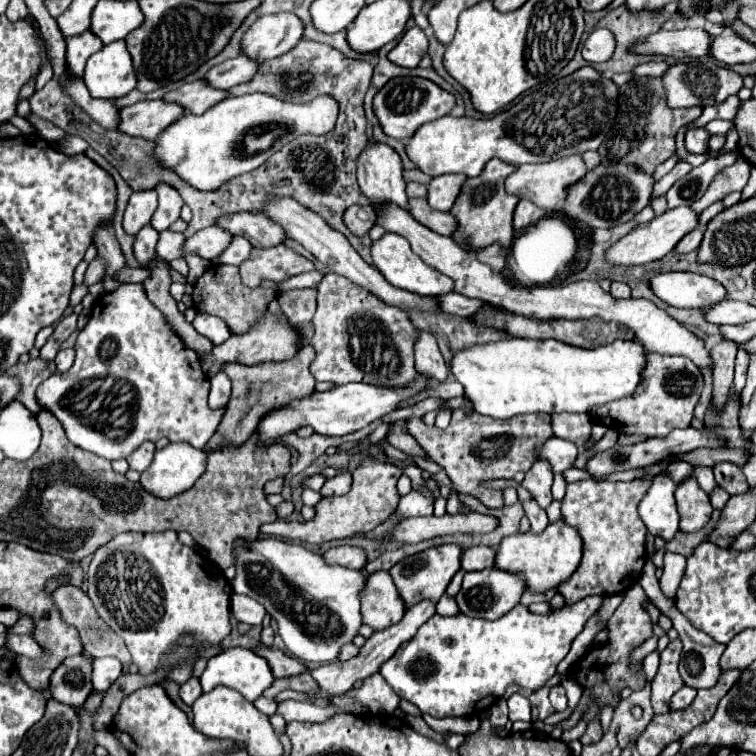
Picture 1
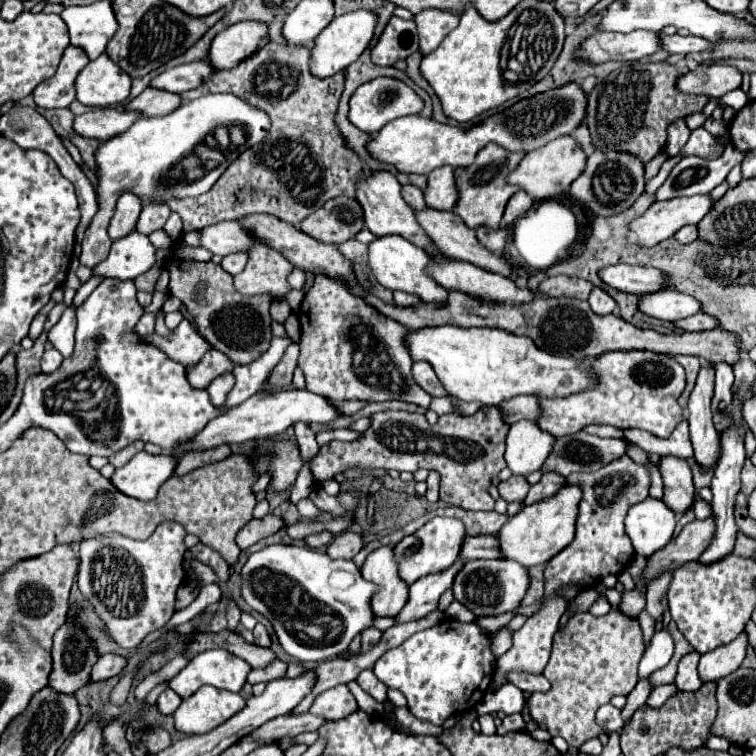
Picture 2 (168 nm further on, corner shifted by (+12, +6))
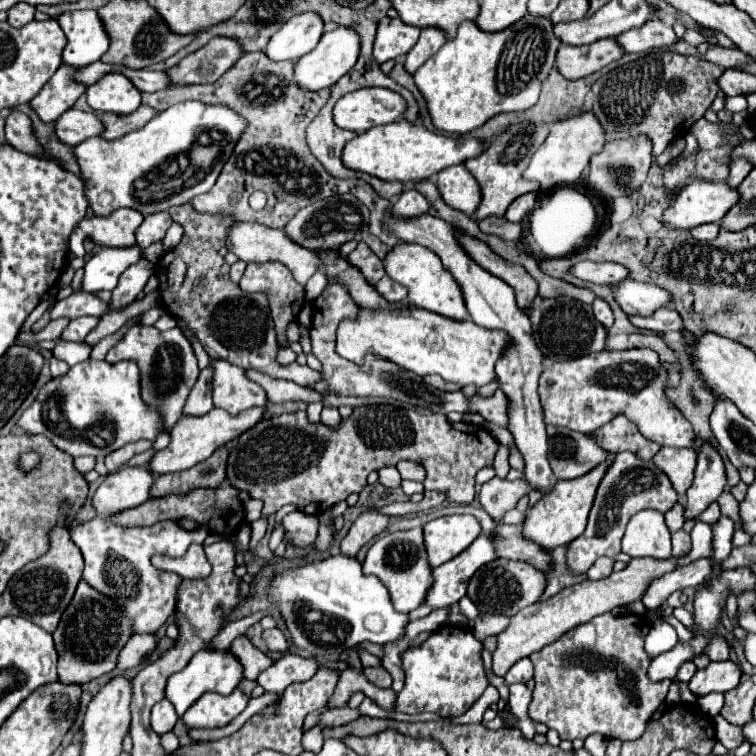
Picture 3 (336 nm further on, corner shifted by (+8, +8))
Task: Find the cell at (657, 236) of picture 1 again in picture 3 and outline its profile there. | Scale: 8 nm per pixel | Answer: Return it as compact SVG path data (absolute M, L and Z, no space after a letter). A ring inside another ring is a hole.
M692 183L662 213L662 223L670 229L692 229L704 223L718 223L738 201L738 191L726 183Z

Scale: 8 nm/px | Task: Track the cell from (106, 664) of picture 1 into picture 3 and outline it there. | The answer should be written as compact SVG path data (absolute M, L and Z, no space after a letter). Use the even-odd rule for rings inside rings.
M132 635L126 643L126 647L120 651L118 655L118 663L116 669L126 671L132 667L138 667L156 647L156 639L154 635Z

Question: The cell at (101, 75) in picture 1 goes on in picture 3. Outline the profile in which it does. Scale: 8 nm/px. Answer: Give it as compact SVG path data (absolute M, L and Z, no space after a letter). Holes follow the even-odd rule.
M104 75L104 79L86 89L86 97L94 111L112 111L118 115L128 115L140 105L140 91L124 75Z

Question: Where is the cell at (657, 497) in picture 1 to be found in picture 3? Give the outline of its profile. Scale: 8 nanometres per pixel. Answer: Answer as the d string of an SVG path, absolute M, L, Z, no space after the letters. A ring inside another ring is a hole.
M650 509L636 513L622 537L622 551L630 557L668 559L672 555L672 545L664 513Z

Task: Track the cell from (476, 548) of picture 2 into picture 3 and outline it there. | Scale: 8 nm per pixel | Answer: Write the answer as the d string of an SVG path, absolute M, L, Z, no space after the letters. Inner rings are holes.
M500 523L494 529L494 535L496 535L496 555L498 557L526 561L526 563L530 563L532 567L536 567L540 571L548 569L548 565L550 565L548 551L544 551L538 545L526 541L522 537L520 525L504 525L504 523Z

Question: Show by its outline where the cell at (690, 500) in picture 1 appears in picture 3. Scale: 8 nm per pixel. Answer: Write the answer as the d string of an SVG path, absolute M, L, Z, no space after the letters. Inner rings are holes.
M662 447L658 455L652 459L672 481L672 487L678 495L686 495L688 487L694 479L694 467L696 467L696 451L692 447L674 449L674 447Z

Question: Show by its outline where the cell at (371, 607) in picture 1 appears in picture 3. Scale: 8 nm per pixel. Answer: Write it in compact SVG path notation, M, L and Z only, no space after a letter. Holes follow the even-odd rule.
M420 527L410 529L410 531L394 531L378 539L368 549L368 555L362 567L366 575L376 575L388 587L388 593L392 595L392 605L400 613L410 613L412 609L416 609L422 603L428 587L432 585L432 571L426 561Z

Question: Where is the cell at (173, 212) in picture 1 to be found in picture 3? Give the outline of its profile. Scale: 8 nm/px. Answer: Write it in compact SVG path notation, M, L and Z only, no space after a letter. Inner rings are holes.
M168 211L144 217L144 223L136 231L136 243L140 247L148 247L156 241L162 241L170 225L172 225L172 217L168 215Z

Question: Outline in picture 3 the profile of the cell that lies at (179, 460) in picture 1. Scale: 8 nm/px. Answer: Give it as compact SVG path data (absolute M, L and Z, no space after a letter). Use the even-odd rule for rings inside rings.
M124 467L122 471L108 473L92 497L94 509L98 515L106 515L106 513L118 513L128 507L136 507L150 499L152 483L154 483L154 475L148 467Z

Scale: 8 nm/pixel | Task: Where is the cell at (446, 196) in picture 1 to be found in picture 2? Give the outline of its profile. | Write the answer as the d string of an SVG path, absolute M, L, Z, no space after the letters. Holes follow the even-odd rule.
M438 167L428 175L428 187L424 191L426 205L438 211L452 211L458 201L458 189L454 183L452 167Z

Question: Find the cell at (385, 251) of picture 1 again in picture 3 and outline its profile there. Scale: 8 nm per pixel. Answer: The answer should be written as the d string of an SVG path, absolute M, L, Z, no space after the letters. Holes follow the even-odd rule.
M398 243L386 253L384 267L386 267L386 275L390 279L394 279L396 283L400 283L408 289L410 305L434 311L438 315L444 315L444 317L450 317L456 321L462 321L468 317L458 283L442 267L442 261L438 259L438 255L434 251L424 249L422 245L416 245L416 243Z

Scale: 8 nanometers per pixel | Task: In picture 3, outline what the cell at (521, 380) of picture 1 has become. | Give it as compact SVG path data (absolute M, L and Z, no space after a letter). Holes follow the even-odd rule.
M408 307L406 311L368 311L360 309L358 319L344 319L338 327L336 351L354 363L362 363L366 353L376 353L418 375L438 373L444 381L466 385L488 385L496 381L494 365L508 351L510 339L504 331L478 327L474 321L444 319L432 311Z

